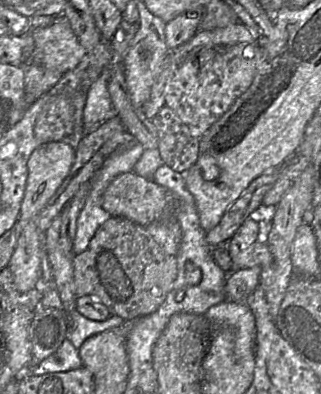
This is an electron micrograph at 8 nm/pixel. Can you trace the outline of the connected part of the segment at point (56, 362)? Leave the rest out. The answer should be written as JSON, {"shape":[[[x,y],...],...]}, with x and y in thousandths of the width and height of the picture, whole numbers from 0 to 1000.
{"shape":[[[202,863],[181,888],[109,929],[90,931],[103,949],[146,949],[218,942],[262,929],[249,906],[246,881]]]}

